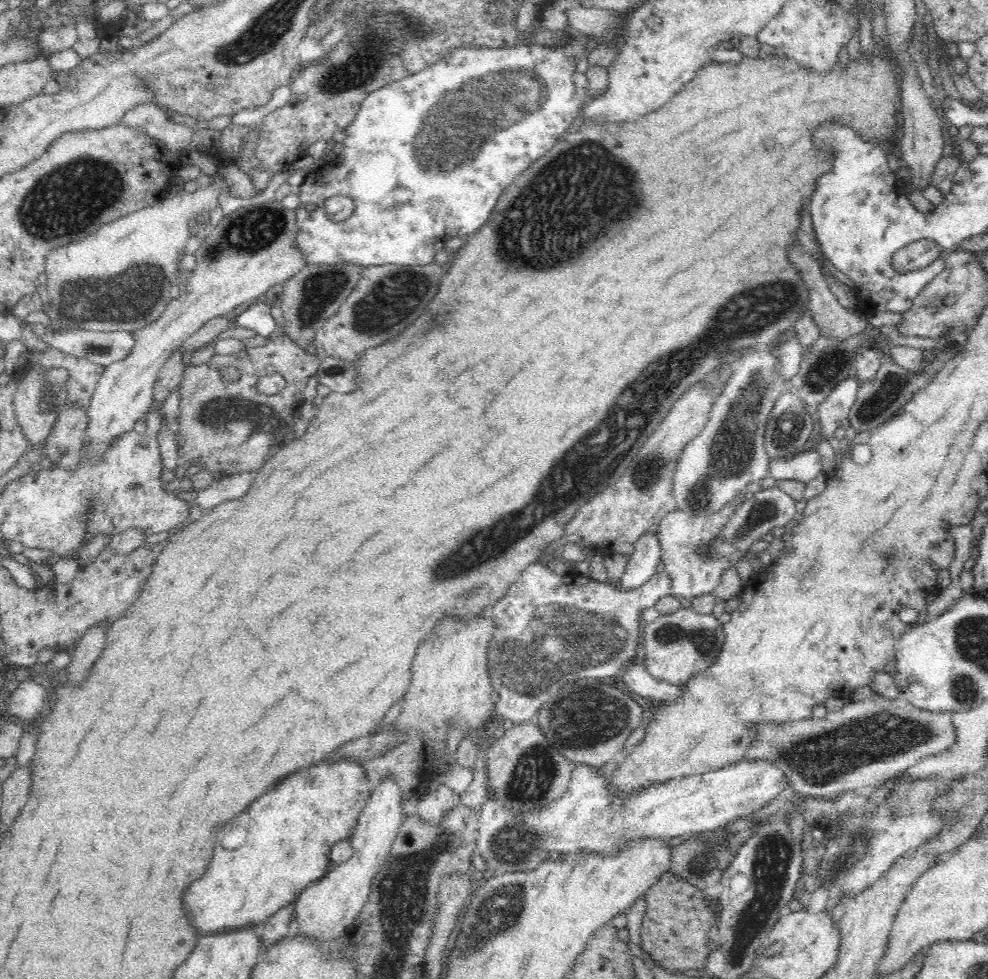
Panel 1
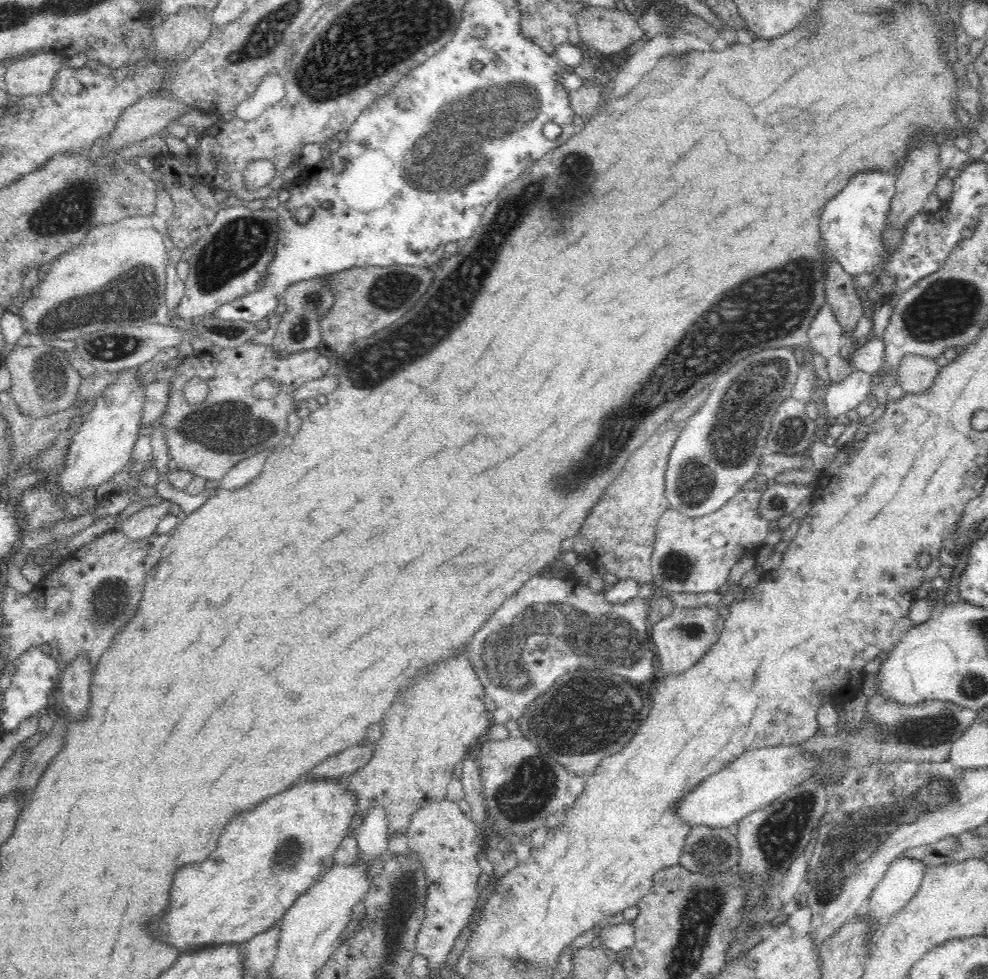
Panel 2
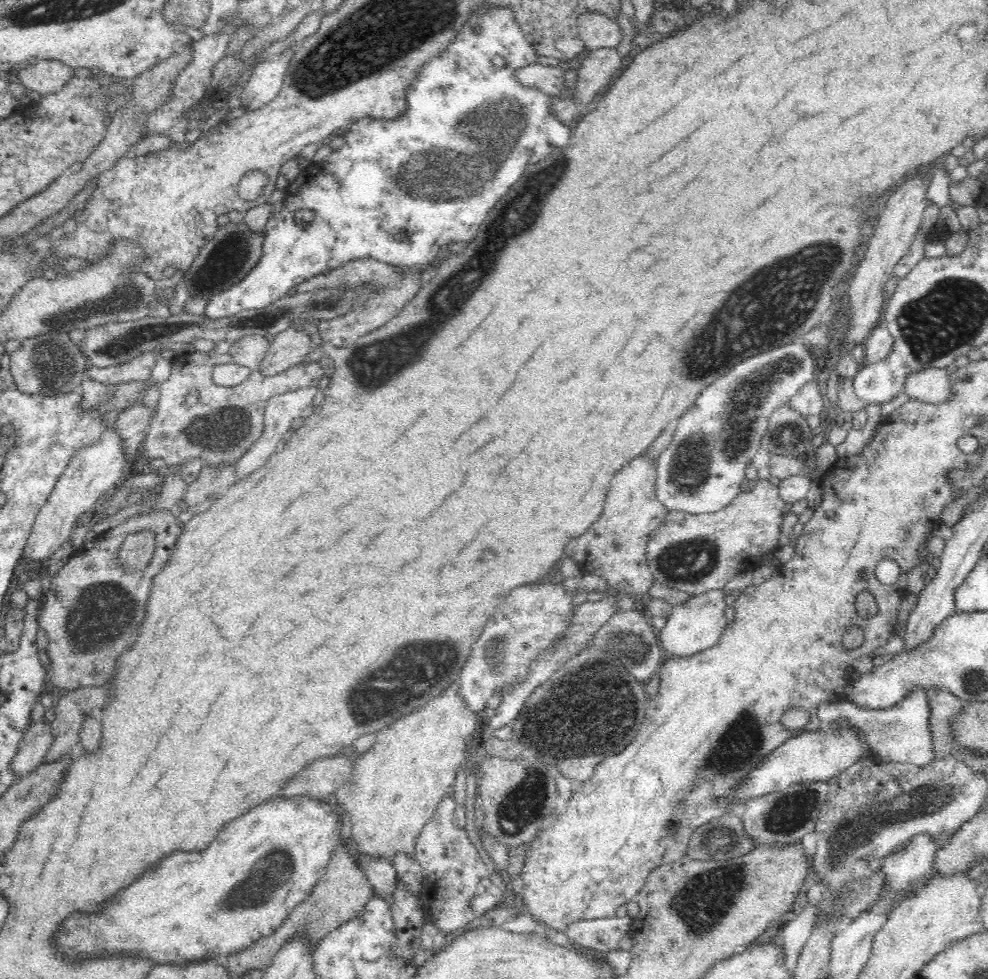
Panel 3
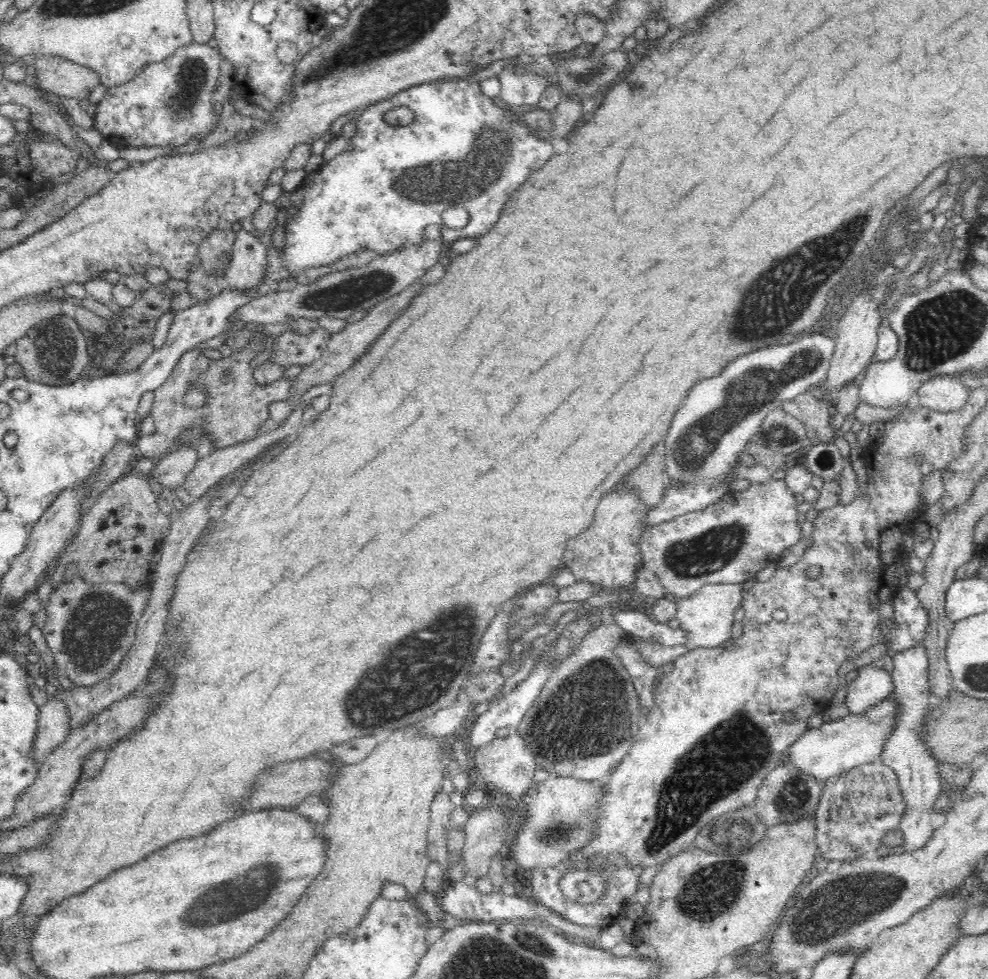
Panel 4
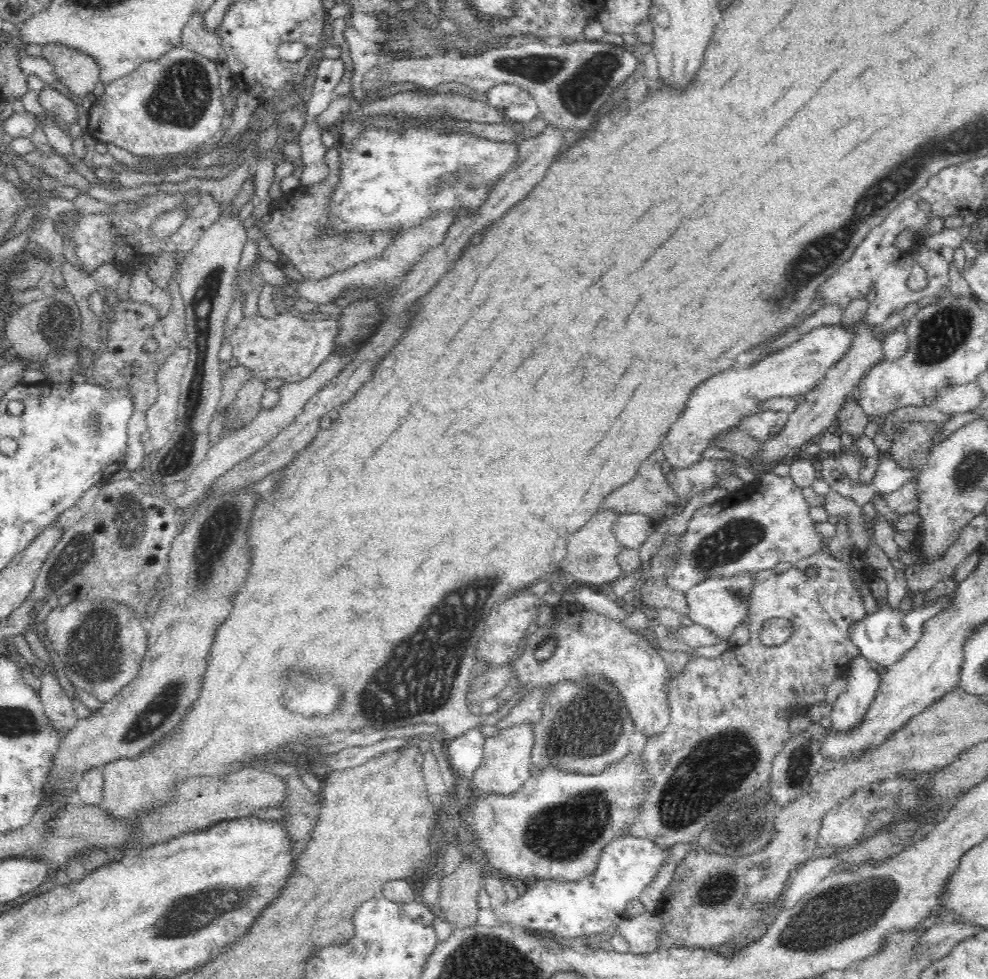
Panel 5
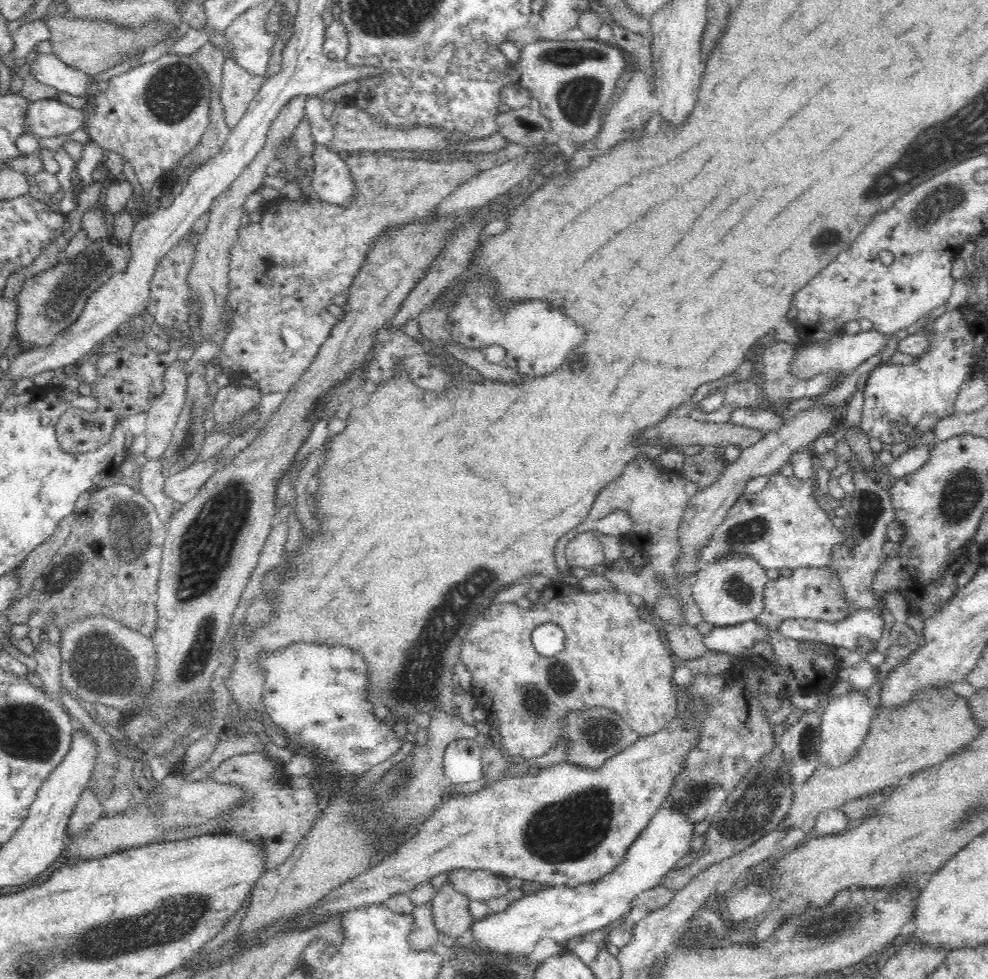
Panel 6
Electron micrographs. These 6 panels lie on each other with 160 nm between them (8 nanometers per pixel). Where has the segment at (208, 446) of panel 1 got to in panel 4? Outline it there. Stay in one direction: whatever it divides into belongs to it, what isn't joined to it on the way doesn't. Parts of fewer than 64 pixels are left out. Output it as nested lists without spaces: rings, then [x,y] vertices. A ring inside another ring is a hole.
[[[254,333],[247,344],[247,347],[244,347],[241,351],[233,351],[233,353],[221,360],[208,360],[203,354],[201,354],[200,350],[192,350],[185,352],[181,357],[178,364],[176,364],[172,375],[162,384],[160,389],[155,391],[153,406],[151,408],[151,416],[154,420],[154,433],[148,435],[139,435],[136,446],[138,450],[140,450],[140,454],[142,454],[142,458],[150,458],[152,460],[159,460],[164,454],[168,453],[170,450],[176,447],[176,440],[178,440],[179,436],[182,436],[186,430],[191,430],[193,428],[197,428],[197,426],[202,426],[202,432],[204,432],[204,436],[210,437],[212,439],[213,445],[216,449],[218,448],[226,448],[241,442],[246,442],[248,440],[253,440],[260,435],[260,431],[264,431],[267,426],[267,420],[269,419],[269,407],[272,402],[280,402],[280,400],[287,400],[291,396],[291,389],[293,388],[294,382],[296,382],[296,378],[292,379],[284,379],[281,378],[273,383],[261,385],[256,383],[256,380],[253,376],[253,366],[251,363],[254,361],[254,356],[258,356],[261,352],[264,352],[264,335],[260,335],[260,333]],[[191,385],[200,385],[202,389],[204,389],[204,393],[206,393],[206,404],[203,407],[188,407],[185,406],[184,396],[187,394]]]

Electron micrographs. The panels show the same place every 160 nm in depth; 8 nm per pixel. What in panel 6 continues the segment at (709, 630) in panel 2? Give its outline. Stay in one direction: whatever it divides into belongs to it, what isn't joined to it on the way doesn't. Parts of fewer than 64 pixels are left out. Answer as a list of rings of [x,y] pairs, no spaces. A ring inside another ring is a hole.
[[[732,554],[710,562],[697,572],[691,593],[703,620],[717,627],[730,627],[755,620],[764,610],[764,589],[769,581],[766,569],[748,554]]]

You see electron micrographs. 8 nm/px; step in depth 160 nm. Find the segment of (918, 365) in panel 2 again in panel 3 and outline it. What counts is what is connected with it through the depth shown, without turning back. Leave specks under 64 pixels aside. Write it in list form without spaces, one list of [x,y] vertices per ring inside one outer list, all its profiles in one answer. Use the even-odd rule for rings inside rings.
[[[926,368],[912,372],[906,380],[905,392],[918,403],[934,405],[948,402],[955,393],[946,368]]]

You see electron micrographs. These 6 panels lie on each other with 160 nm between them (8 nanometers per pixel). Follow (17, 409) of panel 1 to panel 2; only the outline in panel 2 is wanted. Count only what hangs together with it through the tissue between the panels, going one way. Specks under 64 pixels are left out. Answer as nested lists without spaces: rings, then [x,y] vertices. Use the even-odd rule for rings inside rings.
[[[50,345],[16,346],[5,354],[5,364],[11,373],[10,394],[24,416],[44,418],[76,404],[82,377],[68,362],[68,351]]]

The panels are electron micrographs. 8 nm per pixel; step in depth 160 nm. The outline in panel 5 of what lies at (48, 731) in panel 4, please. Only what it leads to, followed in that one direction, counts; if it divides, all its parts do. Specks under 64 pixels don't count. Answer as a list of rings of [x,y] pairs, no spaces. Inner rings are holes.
[[[44,668],[44,676],[41,680],[39,700],[42,701],[45,715],[55,730],[66,734],[79,719],[74,713],[74,706],[64,688],[60,685],[56,670],[54,673]]]

